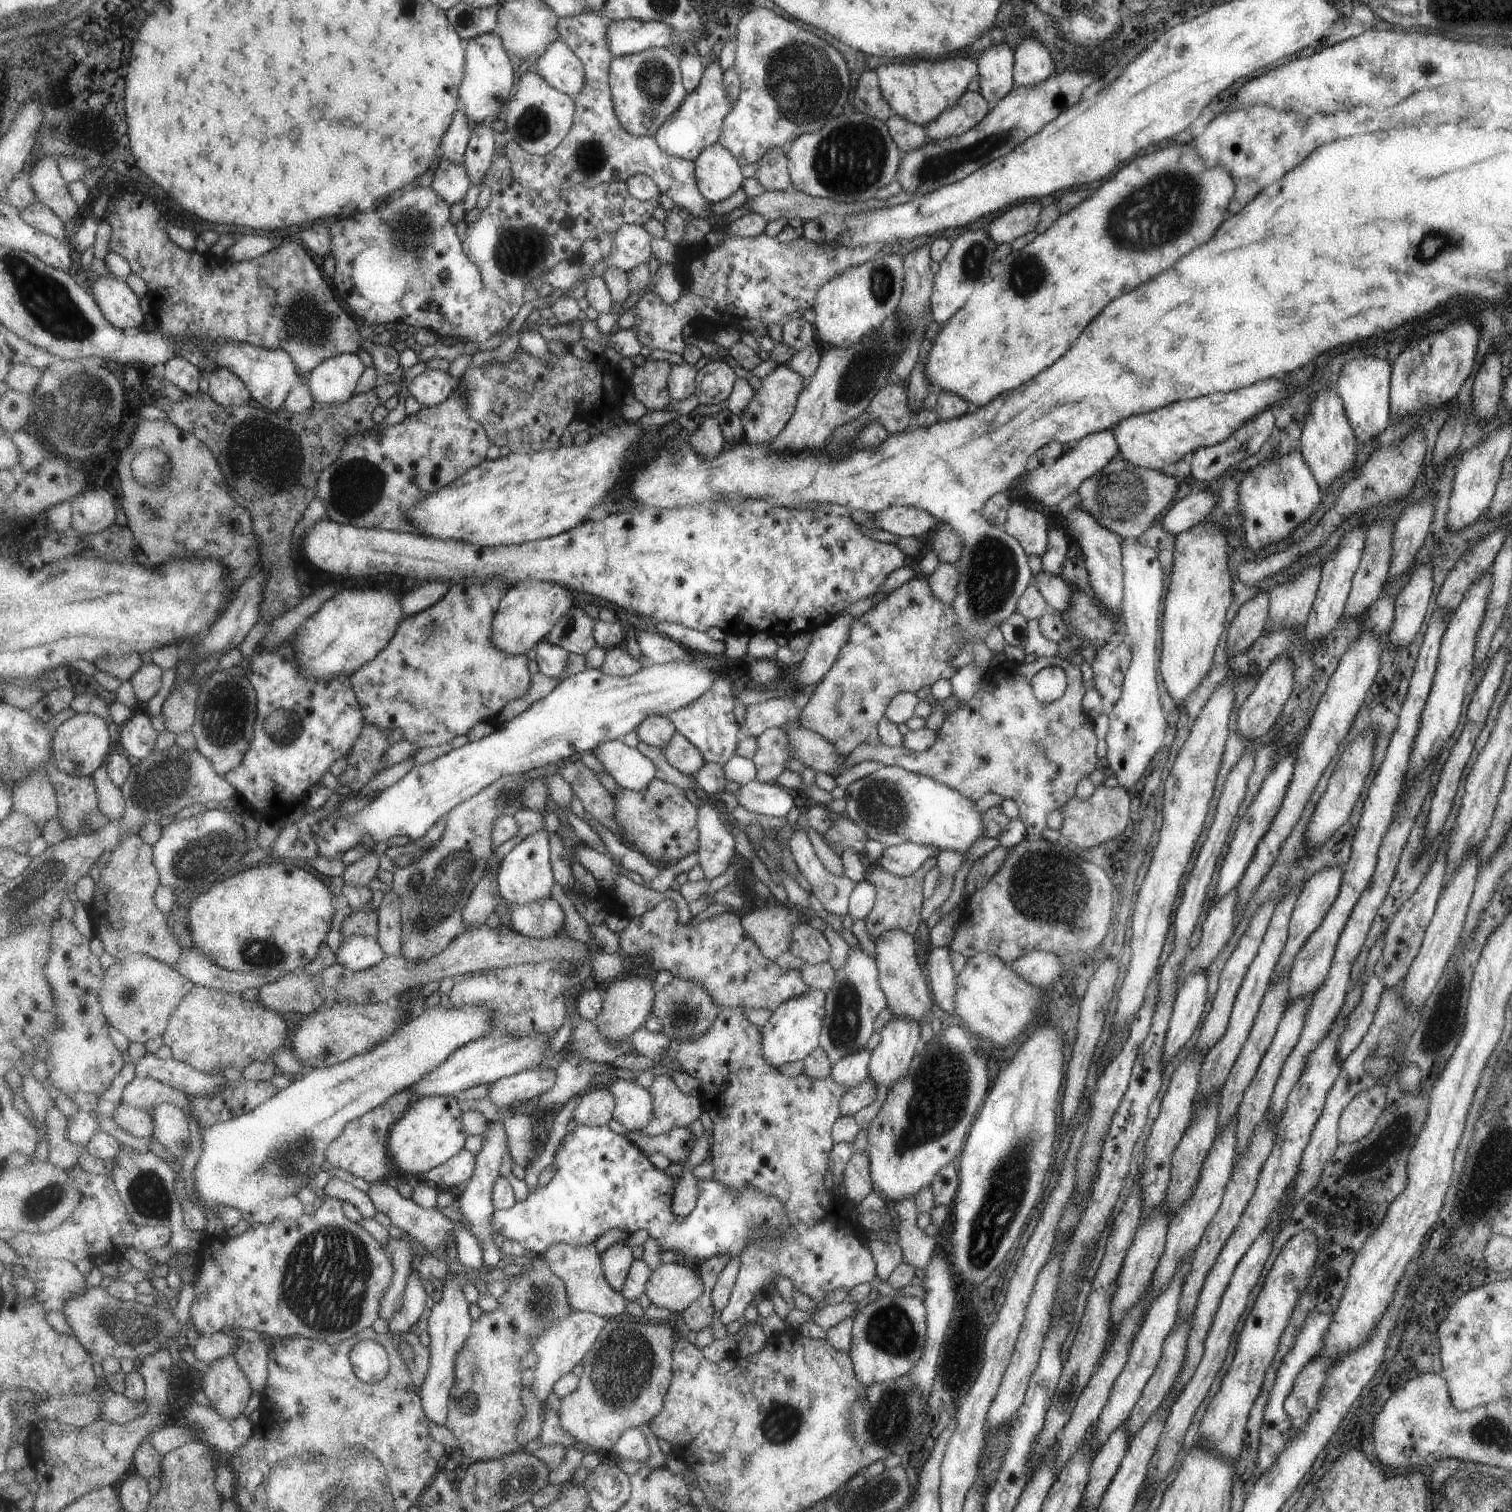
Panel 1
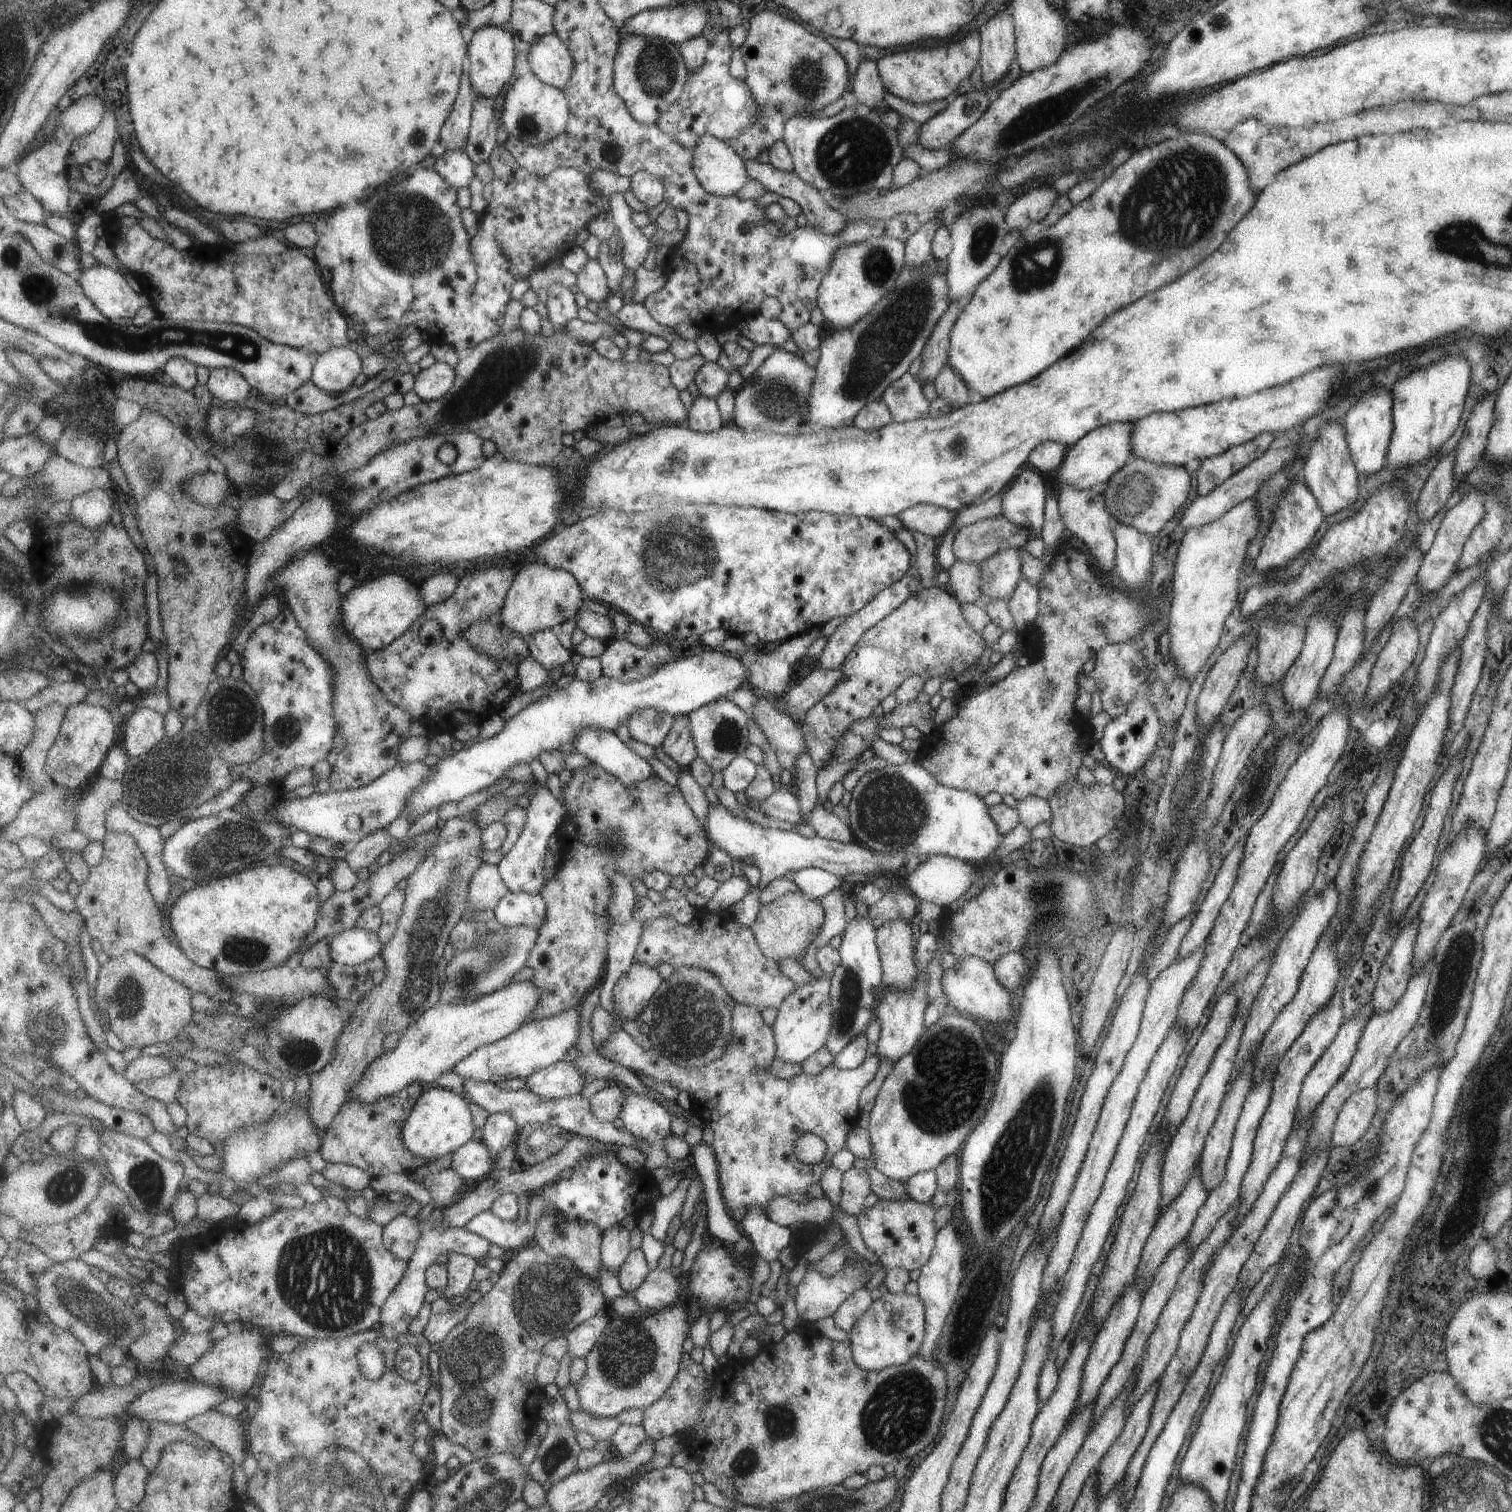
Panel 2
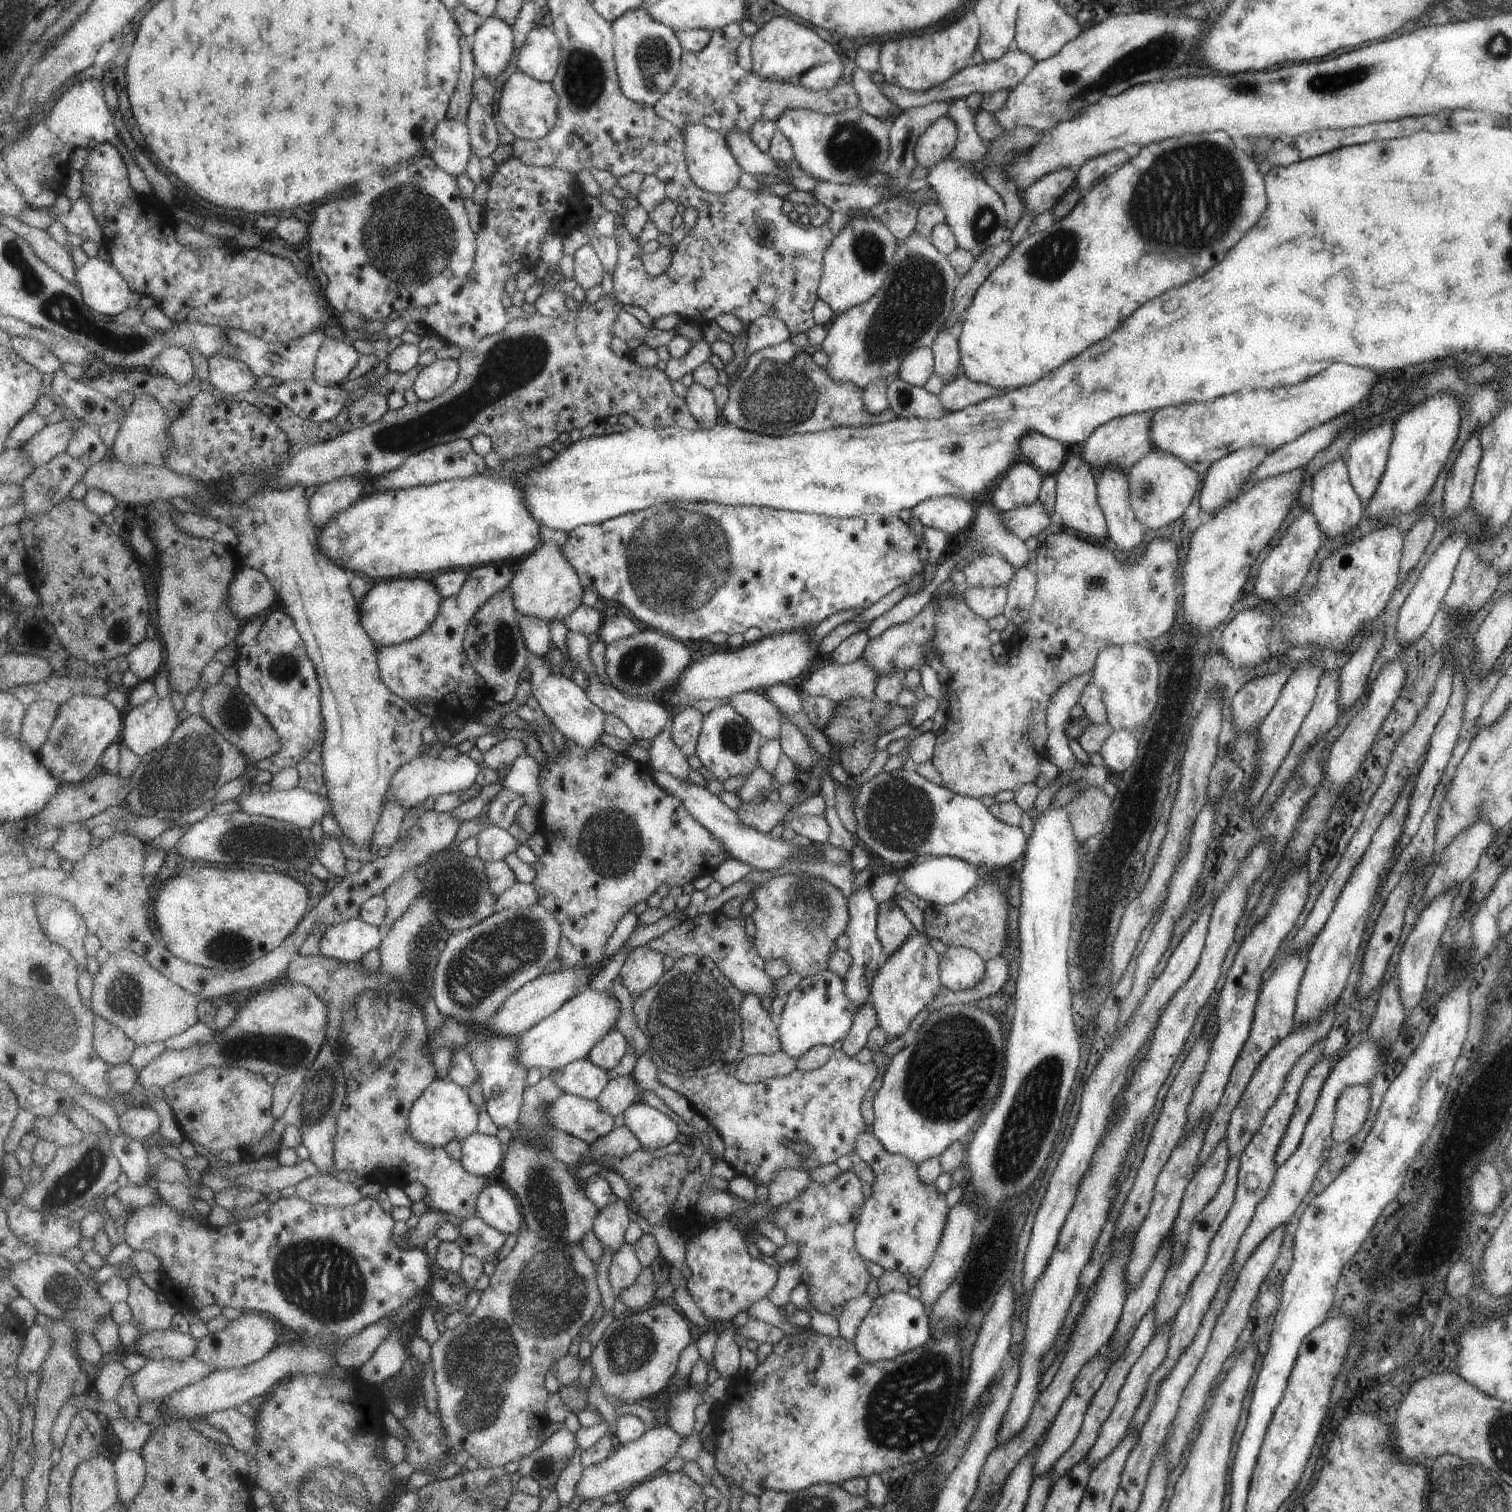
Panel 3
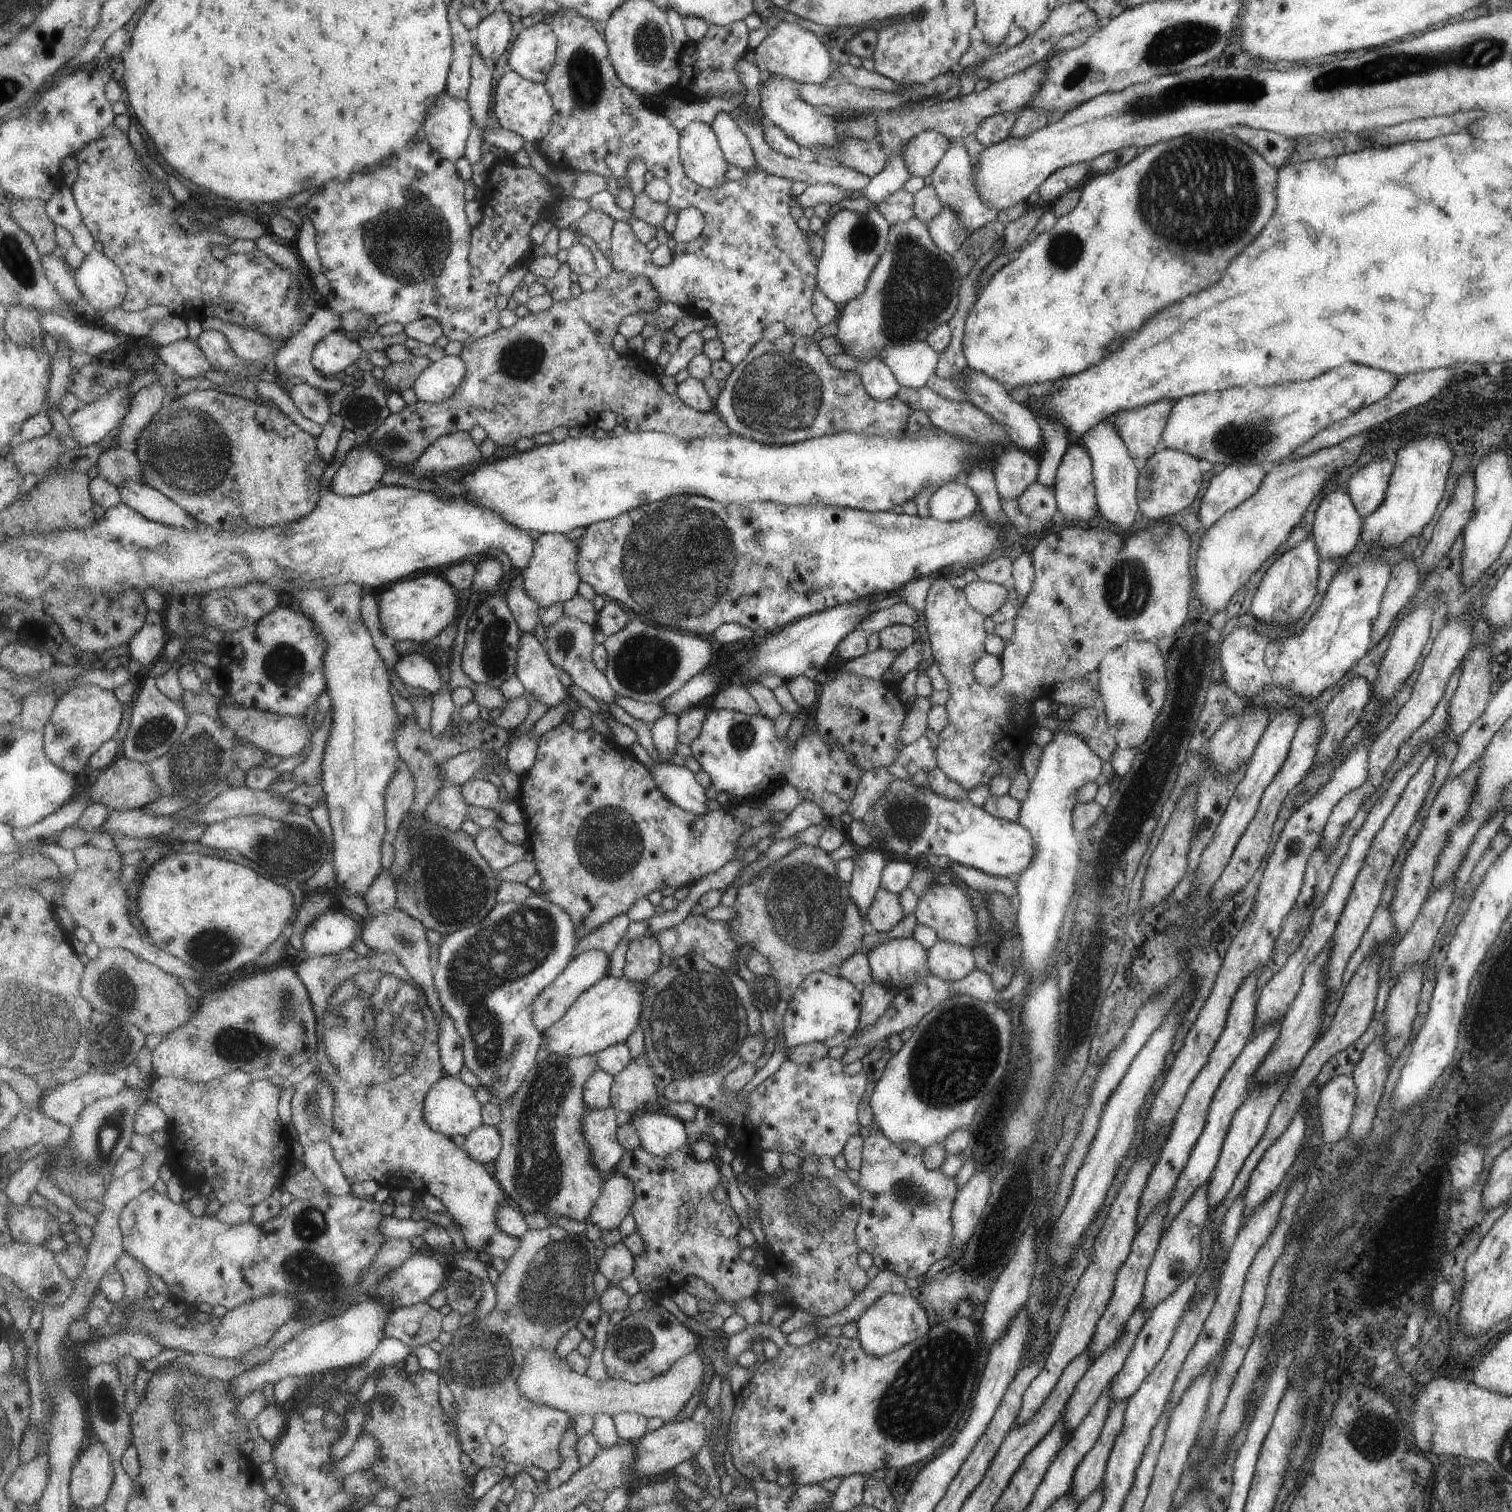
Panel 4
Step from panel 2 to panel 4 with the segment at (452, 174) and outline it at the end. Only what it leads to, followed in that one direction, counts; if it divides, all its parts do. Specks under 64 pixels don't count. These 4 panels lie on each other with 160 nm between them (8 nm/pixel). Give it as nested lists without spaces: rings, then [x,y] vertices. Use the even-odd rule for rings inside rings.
[[[447,91],[430,106],[423,123],[426,140],[439,154],[456,163],[465,154],[474,116],[468,99],[458,99]]]

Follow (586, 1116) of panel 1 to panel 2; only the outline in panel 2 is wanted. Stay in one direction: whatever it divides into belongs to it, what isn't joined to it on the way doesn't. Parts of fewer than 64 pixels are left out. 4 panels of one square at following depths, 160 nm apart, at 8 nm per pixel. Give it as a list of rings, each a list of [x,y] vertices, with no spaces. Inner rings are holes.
[[[610,1083],[603,1090],[599,1090],[590,1097],[593,1116],[601,1122],[612,1123],[621,1114],[628,1092],[626,1087],[617,1083]]]

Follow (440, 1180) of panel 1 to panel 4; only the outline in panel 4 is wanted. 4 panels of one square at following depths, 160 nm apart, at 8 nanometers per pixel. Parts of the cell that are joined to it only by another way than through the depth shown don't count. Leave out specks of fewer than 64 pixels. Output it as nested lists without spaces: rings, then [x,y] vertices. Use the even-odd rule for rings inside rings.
[[[481,1125],[465,1137],[464,1149],[478,1162],[496,1161],[504,1147],[502,1134],[497,1126]]]

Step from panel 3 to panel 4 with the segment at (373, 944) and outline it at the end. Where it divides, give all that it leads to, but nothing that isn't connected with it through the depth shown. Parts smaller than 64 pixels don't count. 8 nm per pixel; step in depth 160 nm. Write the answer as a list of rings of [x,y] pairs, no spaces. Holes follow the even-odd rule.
[[[331,909],[321,914],[304,932],[305,951],[310,956],[320,957],[352,949],[362,930],[349,914]]]

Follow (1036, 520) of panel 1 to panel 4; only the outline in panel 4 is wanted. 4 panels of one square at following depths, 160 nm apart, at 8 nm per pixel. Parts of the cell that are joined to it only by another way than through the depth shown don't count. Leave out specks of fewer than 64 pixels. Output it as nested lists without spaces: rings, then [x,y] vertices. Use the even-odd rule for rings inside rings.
[[[1007,445],[995,458],[993,474],[1000,500],[1016,499],[1036,480],[1037,462],[1023,449]]]

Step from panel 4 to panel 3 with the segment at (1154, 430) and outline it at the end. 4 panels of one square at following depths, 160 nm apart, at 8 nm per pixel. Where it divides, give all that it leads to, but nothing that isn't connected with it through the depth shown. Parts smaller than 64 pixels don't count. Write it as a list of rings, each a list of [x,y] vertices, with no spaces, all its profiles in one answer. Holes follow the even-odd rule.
[[[1150,412],[1131,413],[1122,417],[1113,417],[1105,425],[1098,426],[1082,442],[1079,454],[1095,474],[1099,473],[1105,465],[1117,465],[1121,470],[1128,469],[1149,451],[1153,450],[1148,437],[1150,418]]]

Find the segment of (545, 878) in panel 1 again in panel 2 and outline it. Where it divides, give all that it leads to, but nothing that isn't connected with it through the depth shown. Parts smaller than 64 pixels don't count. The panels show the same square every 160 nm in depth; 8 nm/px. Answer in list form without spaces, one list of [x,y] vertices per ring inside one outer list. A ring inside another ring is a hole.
[[[531,781],[530,805],[527,810],[527,824],[521,834],[517,844],[505,854],[501,863],[498,864],[503,880],[511,892],[529,892],[529,894],[539,894],[543,886],[547,884],[545,880],[545,858],[549,849],[549,840],[553,834],[557,834],[561,826],[568,820],[569,812],[567,806],[562,801],[553,796],[546,784],[538,784]]]

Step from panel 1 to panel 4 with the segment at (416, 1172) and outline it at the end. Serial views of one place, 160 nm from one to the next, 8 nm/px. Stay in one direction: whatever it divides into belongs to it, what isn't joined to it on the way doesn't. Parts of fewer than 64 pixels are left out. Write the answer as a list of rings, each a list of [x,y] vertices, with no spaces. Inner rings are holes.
[[[445,1074],[436,1082],[426,1096],[424,1117],[433,1130],[439,1131],[448,1137],[457,1134],[467,1136],[473,1130],[483,1125],[483,1104],[477,1100],[477,1092],[472,1086],[463,1082],[457,1075]]]

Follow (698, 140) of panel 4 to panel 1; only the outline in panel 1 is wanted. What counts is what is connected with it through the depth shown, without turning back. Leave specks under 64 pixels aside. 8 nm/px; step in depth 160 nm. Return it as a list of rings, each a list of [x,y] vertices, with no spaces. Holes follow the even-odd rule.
[[[717,142],[696,160],[695,176],[701,194],[711,203],[733,196],[743,186],[743,172],[737,158]]]

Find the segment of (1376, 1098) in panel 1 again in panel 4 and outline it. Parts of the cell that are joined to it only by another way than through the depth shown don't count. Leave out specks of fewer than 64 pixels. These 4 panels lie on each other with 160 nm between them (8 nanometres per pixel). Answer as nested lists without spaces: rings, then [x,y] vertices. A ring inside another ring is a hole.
[[[1349,1075],[1334,1076],[1318,1087],[1316,1110],[1323,1143],[1334,1143],[1346,1136],[1353,1116],[1353,1100],[1355,1084]]]

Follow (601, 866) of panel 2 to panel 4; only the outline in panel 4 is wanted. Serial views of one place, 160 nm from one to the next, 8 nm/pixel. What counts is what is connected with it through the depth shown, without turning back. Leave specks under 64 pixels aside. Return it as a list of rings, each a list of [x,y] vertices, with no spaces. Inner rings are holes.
[[[569,719],[562,722],[555,730],[541,736],[539,740],[540,745],[534,767],[529,770],[524,778],[519,778],[521,782],[519,785],[519,802],[526,812],[524,825],[530,834],[529,841],[531,850],[534,851],[536,856],[535,862],[538,872],[543,878],[537,892],[544,899],[561,905],[566,911],[570,912],[574,918],[579,938],[587,936],[591,930],[595,930],[597,926],[601,926],[611,919],[613,920],[618,914],[627,914],[635,902],[649,896],[653,890],[665,890],[666,886],[673,886],[675,889],[683,886],[690,887],[695,881],[705,875],[717,872],[725,863],[736,857],[738,840],[744,833],[743,824],[737,824],[735,818],[728,814],[727,810],[707,811],[705,814],[698,815],[676,805],[666,794],[663,794],[651,771],[629,748],[620,747],[592,727],[583,732],[578,732],[573,728]]]

